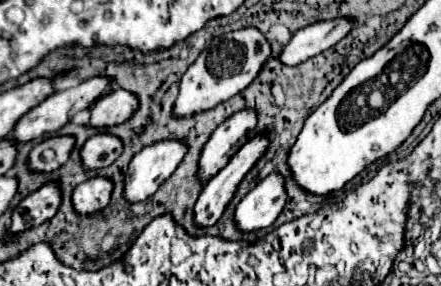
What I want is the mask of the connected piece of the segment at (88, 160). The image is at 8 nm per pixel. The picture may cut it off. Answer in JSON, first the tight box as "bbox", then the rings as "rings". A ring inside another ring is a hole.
{"bbox":[81,132,123,170],"rings":[[[103,132],[91,136],[85,142],[81,150],[81,160],[87,170],[99,170],[113,164],[121,152],[123,152],[123,142],[119,140],[119,136]]]}

